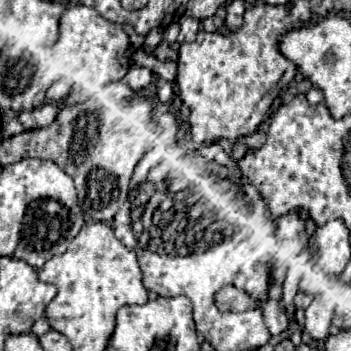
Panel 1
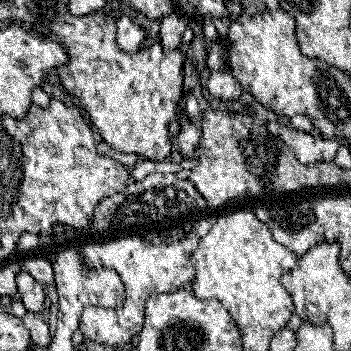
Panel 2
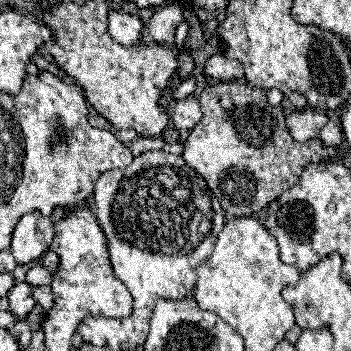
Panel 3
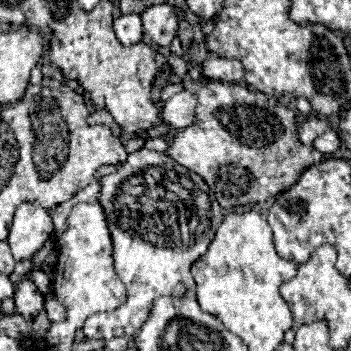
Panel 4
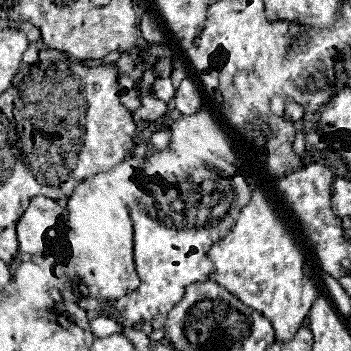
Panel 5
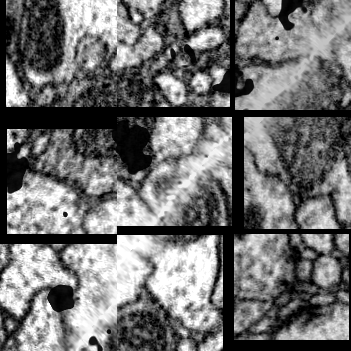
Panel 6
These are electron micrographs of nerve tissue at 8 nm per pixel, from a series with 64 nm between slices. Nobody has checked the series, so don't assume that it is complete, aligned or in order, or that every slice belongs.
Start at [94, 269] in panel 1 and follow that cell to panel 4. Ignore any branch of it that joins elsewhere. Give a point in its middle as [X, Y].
[240, 279]

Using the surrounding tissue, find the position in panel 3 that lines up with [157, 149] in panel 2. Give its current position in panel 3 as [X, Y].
[152, 128]

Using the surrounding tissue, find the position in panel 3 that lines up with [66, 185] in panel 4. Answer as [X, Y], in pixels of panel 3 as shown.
[72, 187]

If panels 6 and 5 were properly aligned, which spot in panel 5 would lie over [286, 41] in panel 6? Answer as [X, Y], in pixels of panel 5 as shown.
[87, 37]

